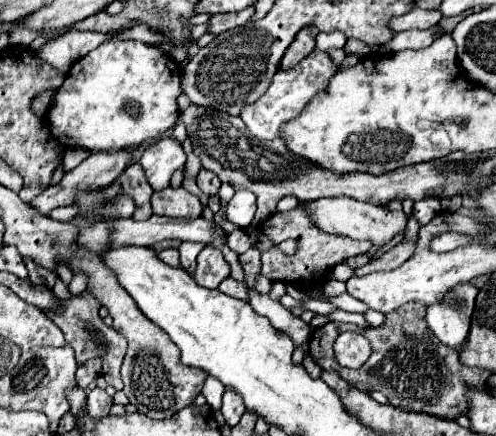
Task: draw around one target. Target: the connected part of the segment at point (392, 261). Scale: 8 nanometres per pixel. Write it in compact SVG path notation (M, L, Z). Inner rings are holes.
M410 217L402 239L400 239L398 243L394 243L388 251L384 251L380 257L376 257L374 261L366 263L364 267L358 267L358 269L356 269L356 275L368 275L368 273L388 271L388 269L400 267L400 265L402 265L404 261L408 261L410 255L414 253L416 241L418 241L418 221L416 221L414 217Z

